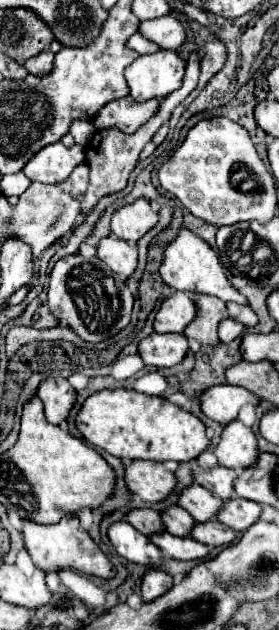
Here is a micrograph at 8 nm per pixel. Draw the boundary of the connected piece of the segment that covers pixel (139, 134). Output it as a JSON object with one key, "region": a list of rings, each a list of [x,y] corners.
{"region":[[[193,50],[189,54],[189,60],[187,60],[187,68],[185,68],[185,78],[183,78],[183,84],[179,90],[171,92],[169,96],[165,96],[161,100],[161,106],[159,110],[155,112],[155,116],[143,124],[135,134],[123,134],[121,130],[117,128],[111,128],[111,130],[97,130],[95,136],[91,138],[89,146],[87,146],[87,164],[91,168],[91,182],[89,182],[89,188],[87,188],[87,194],[85,194],[85,200],[83,200],[83,214],[91,212],[93,206],[97,204],[97,200],[105,194],[111,194],[111,192],[119,192],[127,186],[127,180],[129,180],[129,174],[133,172],[137,160],[139,160],[139,152],[143,150],[143,146],[153,138],[153,134],[159,130],[161,124],[167,124],[169,122],[169,116],[173,112],[175,106],[179,106],[187,94],[197,86],[197,78],[199,78],[199,58],[201,58],[201,52],[199,50]]]}

